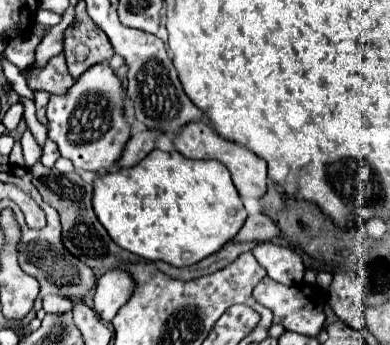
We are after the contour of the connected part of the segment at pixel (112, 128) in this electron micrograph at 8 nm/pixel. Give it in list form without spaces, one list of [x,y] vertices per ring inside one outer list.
[[[99,64],[87,70],[65,96],[49,98],[49,138],[59,144],[61,156],[71,160],[77,170],[97,172],[101,168],[113,168],[121,156],[131,132],[123,112],[123,96],[121,80],[107,64]]]

